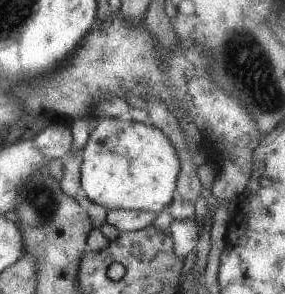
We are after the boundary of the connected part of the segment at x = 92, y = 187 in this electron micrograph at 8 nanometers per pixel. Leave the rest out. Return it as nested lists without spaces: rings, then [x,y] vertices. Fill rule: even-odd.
[[[124,118],[100,120],[83,146],[81,155],[82,194],[107,211],[141,210],[158,214],[165,206],[169,206],[174,198],[181,162],[168,137],[154,124],[145,125]]]

